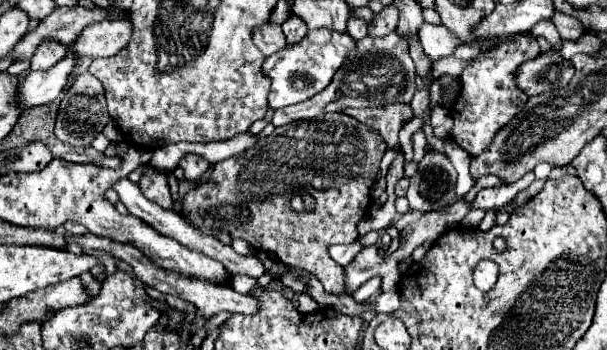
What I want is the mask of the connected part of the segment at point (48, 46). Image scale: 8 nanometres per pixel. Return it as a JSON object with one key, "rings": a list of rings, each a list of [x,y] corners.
{"rings":[[[45,40],[37,46],[33,58],[31,58],[31,70],[47,70],[53,64],[57,64],[65,56],[65,46],[55,40]]]}

